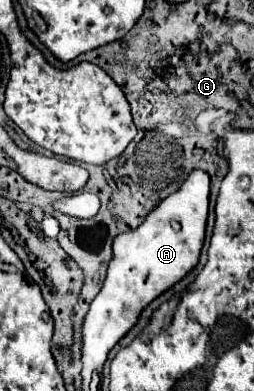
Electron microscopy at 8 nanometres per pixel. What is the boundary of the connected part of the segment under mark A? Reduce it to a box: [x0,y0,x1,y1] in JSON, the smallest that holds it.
[81,171,211,373]

